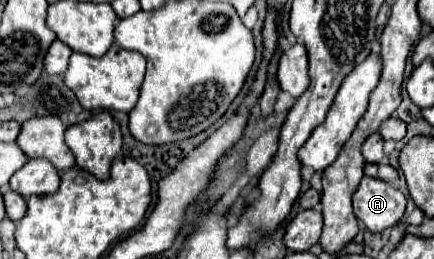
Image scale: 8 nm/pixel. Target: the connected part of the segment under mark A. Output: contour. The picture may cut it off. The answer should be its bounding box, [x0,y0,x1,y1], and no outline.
[354,177,406,233]

